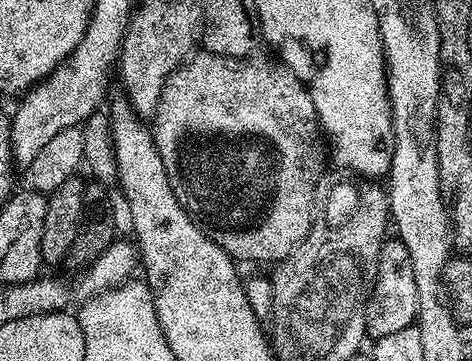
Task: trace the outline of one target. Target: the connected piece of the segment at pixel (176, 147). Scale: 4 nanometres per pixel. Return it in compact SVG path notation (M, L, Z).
M198 51L196 55L185 61L176 72L170 76L161 95L157 113L151 118L151 133L155 146L163 158L163 166L167 170L167 178L173 187L175 198L188 210L196 223L204 226L205 232L234 261L241 260L286 260L289 248L304 236L308 227L309 201L313 196L315 186L319 183L322 173L326 171L325 152L327 144L323 139L321 122L317 118L315 102L311 102L311 94L305 83L291 69L286 68L280 60L257 60L246 58L236 60L226 56L215 56L212 52Z

